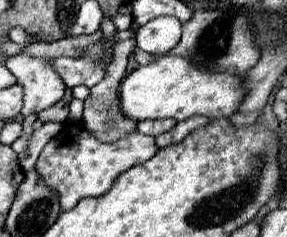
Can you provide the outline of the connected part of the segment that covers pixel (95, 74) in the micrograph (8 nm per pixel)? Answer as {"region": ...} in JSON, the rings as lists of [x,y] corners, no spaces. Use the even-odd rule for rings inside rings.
{"region":[[[55,58],[55,70],[63,78],[67,88],[75,88],[79,84],[91,88],[105,76],[105,62],[91,58]]]}

